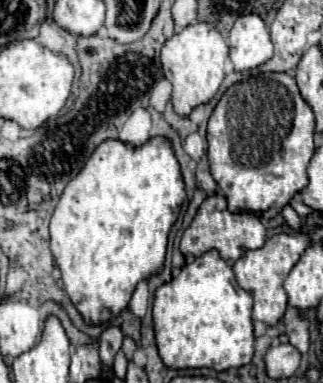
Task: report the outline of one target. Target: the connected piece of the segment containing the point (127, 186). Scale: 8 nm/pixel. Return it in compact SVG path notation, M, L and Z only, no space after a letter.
M154 136L142 146L104 140L96 146L76 178L66 184L50 220L50 246L54 262L62 272L62 288L90 324L116 318L128 306L136 284L162 270L168 232L180 214L184 198L186 190L180 164L170 140L162 136Z

